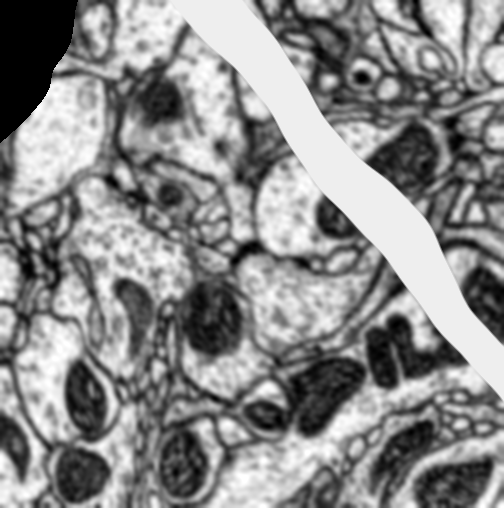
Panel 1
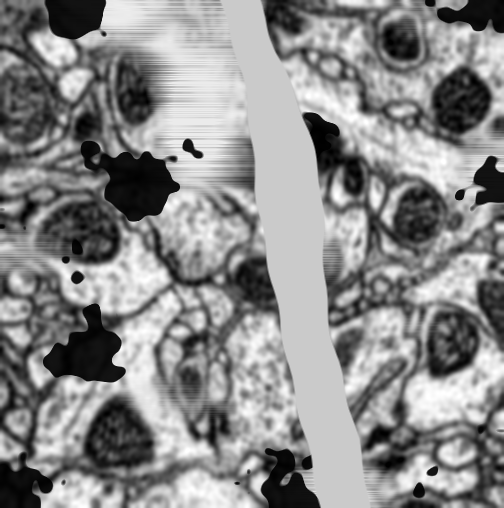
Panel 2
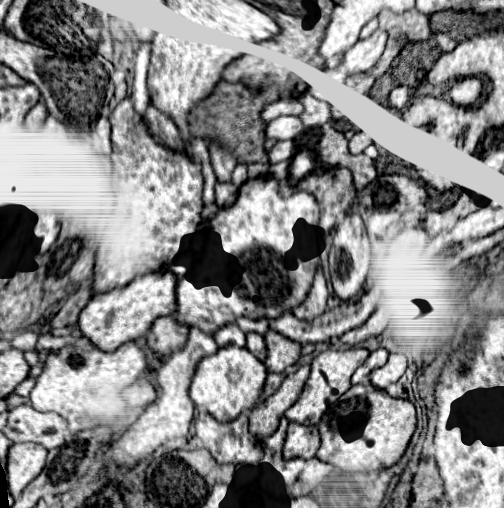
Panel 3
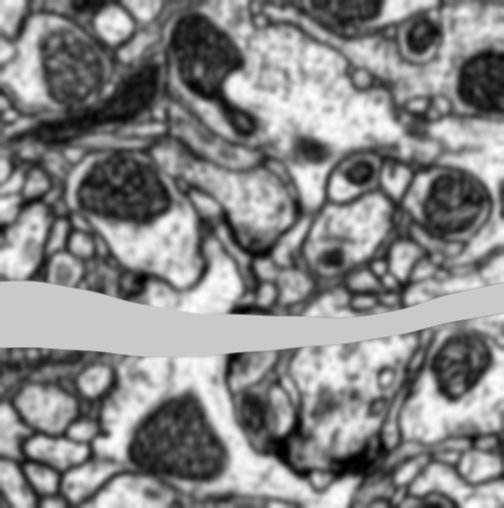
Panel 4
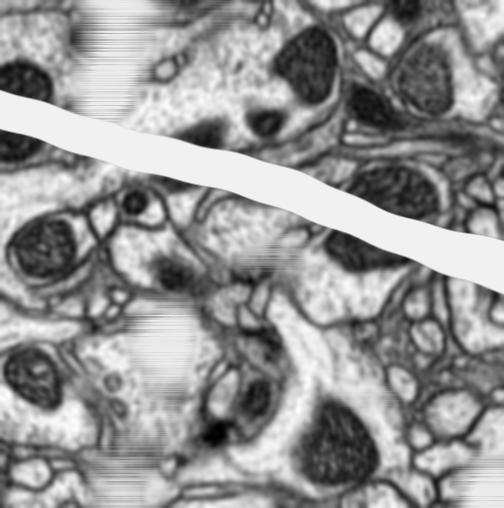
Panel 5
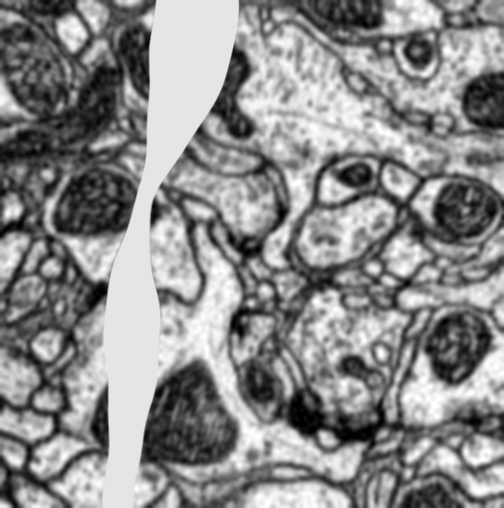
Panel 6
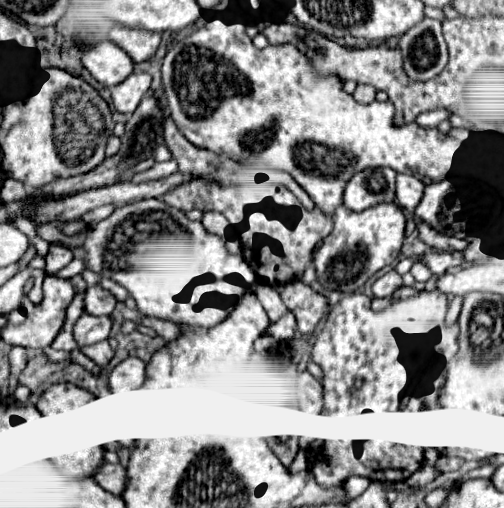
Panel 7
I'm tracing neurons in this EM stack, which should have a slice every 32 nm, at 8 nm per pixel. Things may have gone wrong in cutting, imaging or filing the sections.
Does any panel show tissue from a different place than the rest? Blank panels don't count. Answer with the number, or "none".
3

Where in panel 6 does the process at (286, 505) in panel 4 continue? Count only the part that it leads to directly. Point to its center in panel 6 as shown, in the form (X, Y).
(282, 473)

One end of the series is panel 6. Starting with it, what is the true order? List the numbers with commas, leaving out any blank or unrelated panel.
6, 4, 5, 7, 2, 1

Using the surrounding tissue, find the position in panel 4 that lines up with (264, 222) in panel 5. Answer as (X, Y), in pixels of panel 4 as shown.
(230, 187)

